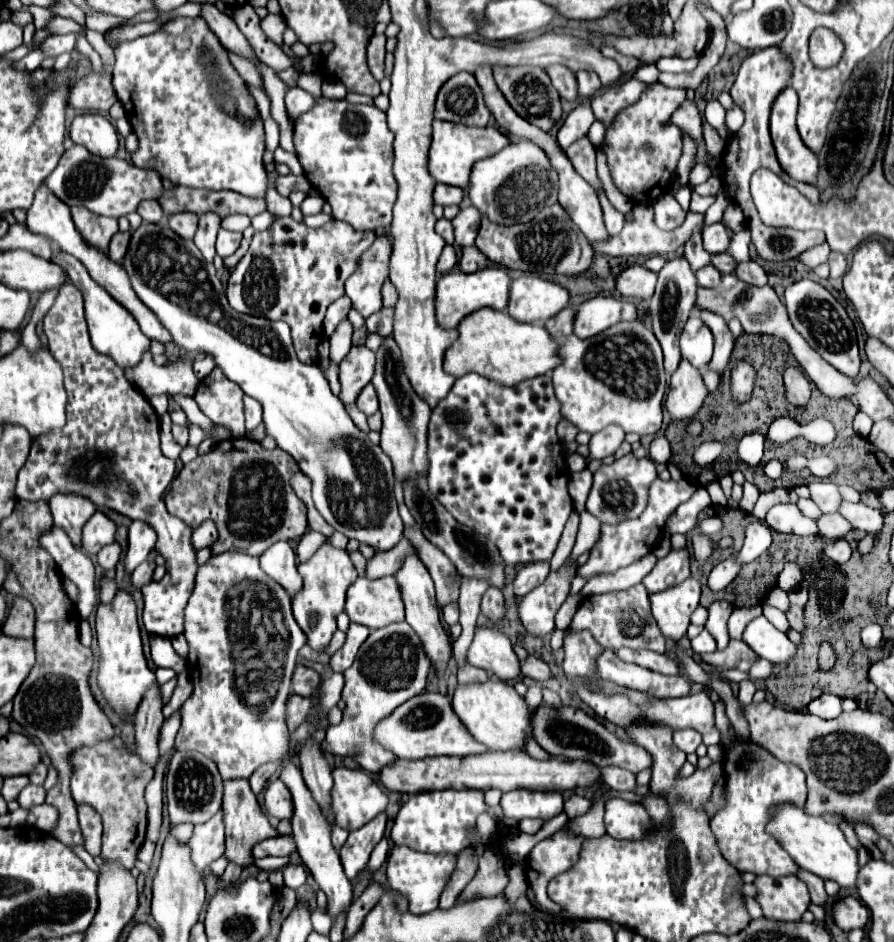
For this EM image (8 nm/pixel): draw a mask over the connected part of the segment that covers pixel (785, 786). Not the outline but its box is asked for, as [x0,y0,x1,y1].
[710,740,806,876]

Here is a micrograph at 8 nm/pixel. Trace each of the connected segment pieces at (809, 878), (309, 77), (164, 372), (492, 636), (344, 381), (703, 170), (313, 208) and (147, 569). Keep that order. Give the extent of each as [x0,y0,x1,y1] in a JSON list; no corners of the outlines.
[[796,868,828,906],[298,72,322,98],[124,352,198,397],[468,626,520,684],[340,346,376,402],[689,164,712,186],[300,196,324,216],[132,550,156,588]]

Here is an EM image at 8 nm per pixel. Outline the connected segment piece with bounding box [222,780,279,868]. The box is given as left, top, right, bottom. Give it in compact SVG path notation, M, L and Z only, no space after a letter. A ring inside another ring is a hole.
M248 780L224 782L224 806L222 808L224 808L224 824L226 824L226 852L224 852L224 856L242 868L248 868L254 862L252 848L258 842L272 838L272 836L278 836L279 833L276 832L276 828L270 826L268 816L264 814L254 792L250 790Z

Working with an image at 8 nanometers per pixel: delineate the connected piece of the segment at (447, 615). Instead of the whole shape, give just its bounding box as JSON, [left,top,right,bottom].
[442,602,459,625]

